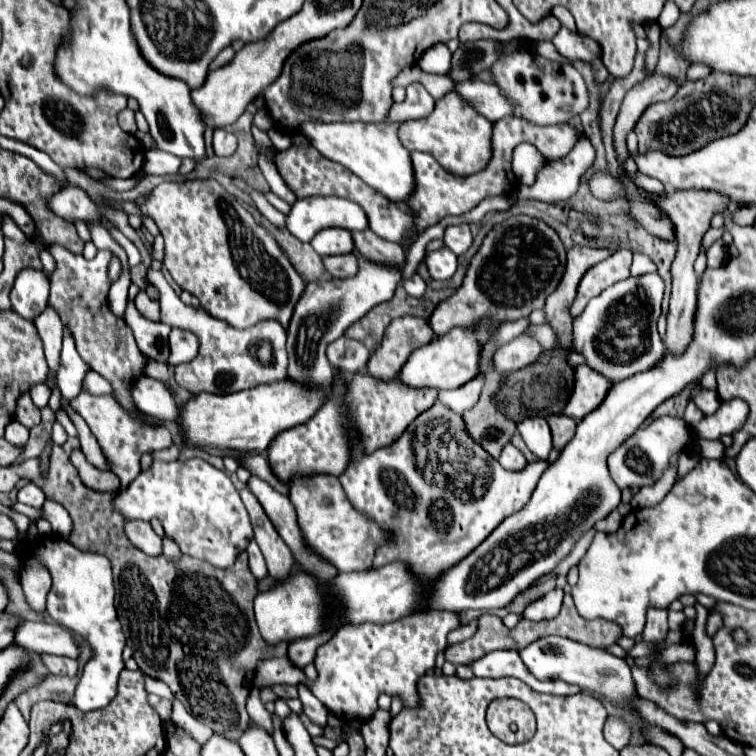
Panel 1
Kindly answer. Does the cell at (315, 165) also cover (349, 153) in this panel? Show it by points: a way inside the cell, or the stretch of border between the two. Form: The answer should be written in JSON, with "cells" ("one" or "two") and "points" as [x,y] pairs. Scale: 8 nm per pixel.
{"cells":"two","points":[[309,144],[316,148],[319,155],[332,162],[341,164],[358,178],[361,178],[368,186],[396,202]]}

